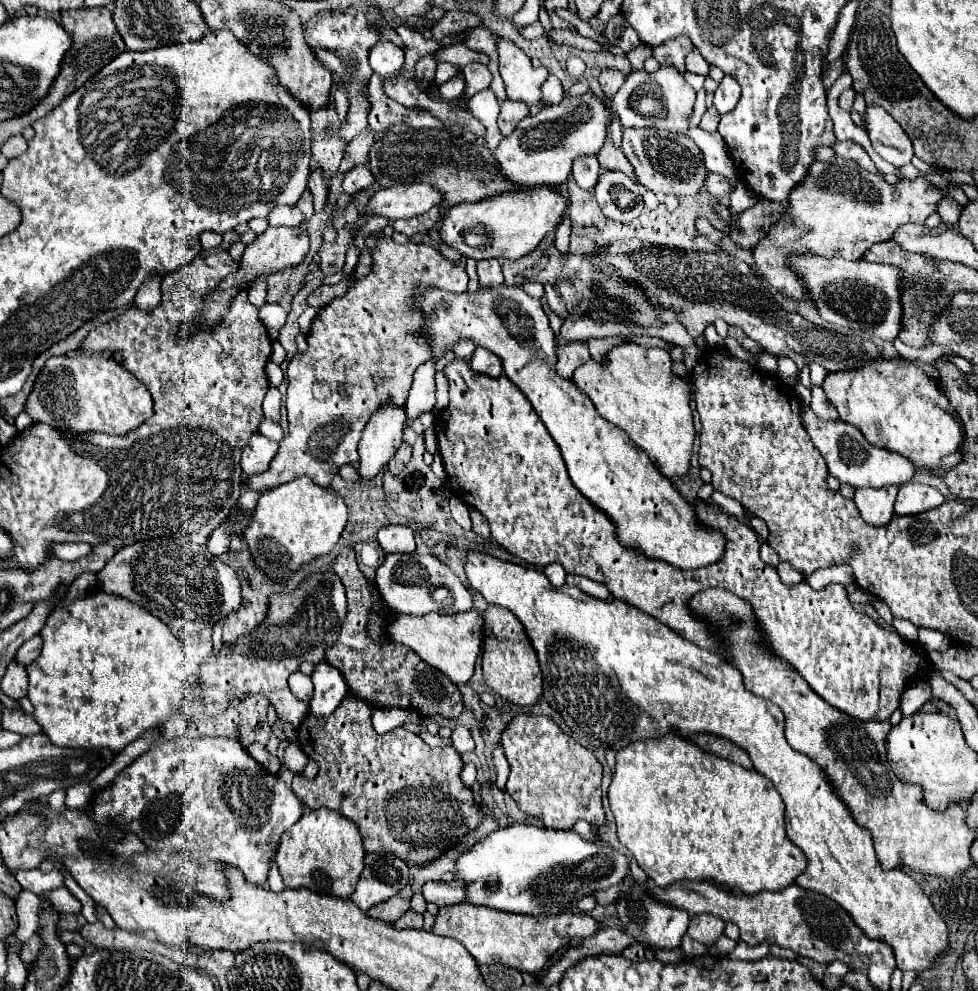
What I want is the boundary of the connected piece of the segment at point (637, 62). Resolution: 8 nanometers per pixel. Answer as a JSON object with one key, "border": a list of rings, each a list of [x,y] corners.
{"border":[[[640,44],[635,50],[632,50],[626,56],[631,62],[632,71],[634,72],[644,68],[645,59],[652,56],[652,49],[647,45]]]}

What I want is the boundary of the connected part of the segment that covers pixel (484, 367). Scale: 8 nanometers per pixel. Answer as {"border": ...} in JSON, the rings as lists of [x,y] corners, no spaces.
{"border":[[[483,346],[475,348],[475,354],[471,358],[471,368],[479,374],[487,374],[487,376],[493,376],[493,378],[499,378],[503,374],[501,360],[491,350],[485,350]]]}

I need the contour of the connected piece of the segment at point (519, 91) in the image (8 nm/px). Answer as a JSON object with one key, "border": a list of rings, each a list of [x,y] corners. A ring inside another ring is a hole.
{"border":[[[499,38],[497,52],[499,52],[499,74],[503,78],[507,98],[521,100],[527,106],[539,104],[541,86],[547,80],[549,72],[543,66],[541,70],[535,70],[531,66],[529,56],[511,40]]]}

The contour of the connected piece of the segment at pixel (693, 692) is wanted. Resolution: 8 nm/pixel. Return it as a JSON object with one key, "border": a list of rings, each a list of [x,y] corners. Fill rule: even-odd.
{"border":[[[469,552],[467,556],[469,558],[465,564],[465,574],[471,586],[481,592],[489,604],[511,610],[527,630],[543,672],[543,698],[553,710],[561,714],[563,722],[573,730],[577,740],[591,744],[593,748],[601,746],[621,750],[633,740],[655,738],[675,730],[681,736],[713,732],[735,742],[737,746],[743,746],[749,752],[755,770],[761,776],[769,778],[775,790],[781,794],[785,802],[787,836],[795,846],[803,850],[807,858],[807,870],[795,878],[795,884],[829,896],[847,914],[851,914],[853,922],[869,938],[887,942],[895,952],[897,968],[903,972],[923,972],[949,950],[949,928],[939,918],[919,884],[899,868],[887,872],[881,870],[873,850],[871,834],[867,834],[867,830],[863,830],[849,816],[847,806],[843,806],[843,802],[837,798],[831,784],[815,766],[815,762],[811,762],[805,754],[795,752],[787,744],[783,734],[783,712],[769,700],[747,692],[735,666],[715,654],[709,654],[697,644],[683,640],[681,634],[677,634],[669,626],[663,626],[657,618],[651,618],[649,614],[623,600],[599,600],[581,592],[577,586],[571,588],[567,584],[555,588],[541,570],[505,562],[483,552]],[[561,638],[573,640],[573,646],[559,644]],[[555,642],[557,662],[549,662],[549,648]]]}

